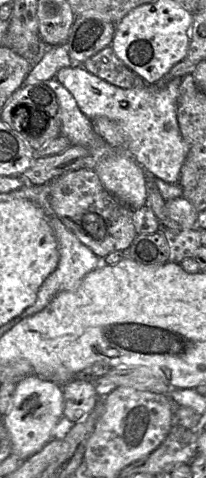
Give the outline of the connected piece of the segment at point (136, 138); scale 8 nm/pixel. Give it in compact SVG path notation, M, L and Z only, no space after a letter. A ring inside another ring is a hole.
M72 65L60 69L55 78L72 93L87 117L106 117L119 126L125 138L120 149L126 149L146 172L166 183L178 183L182 164L189 153L177 118L177 98L183 77L127 89L99 78L83 66Z

